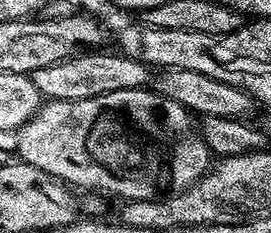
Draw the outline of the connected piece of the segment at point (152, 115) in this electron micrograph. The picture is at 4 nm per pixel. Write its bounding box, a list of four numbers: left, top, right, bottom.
[16,88,210,202]

